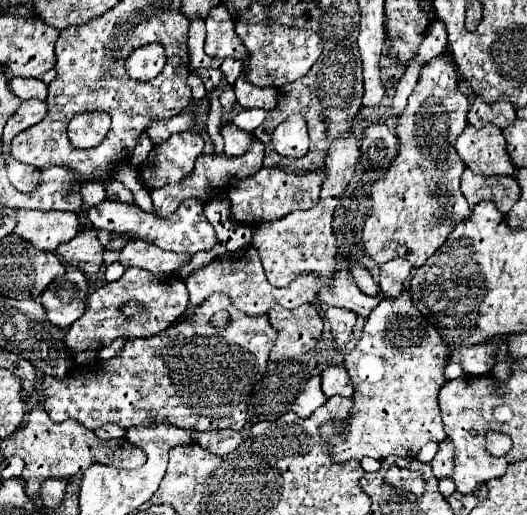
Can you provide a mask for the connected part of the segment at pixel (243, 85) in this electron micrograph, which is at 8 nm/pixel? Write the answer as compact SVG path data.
M239 75L237 83L235 83L235 95L237 95L237 103L241 107L261 107L261 109L273 109L275 107L275 95L277 91L271 87L253 87L245 75Z

